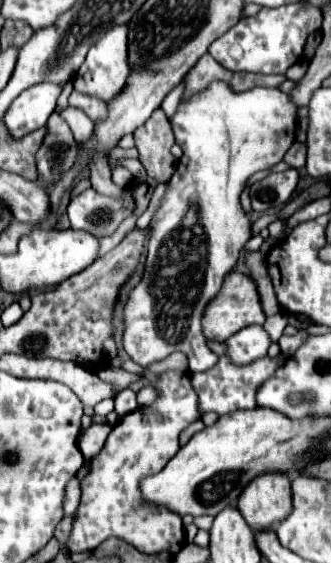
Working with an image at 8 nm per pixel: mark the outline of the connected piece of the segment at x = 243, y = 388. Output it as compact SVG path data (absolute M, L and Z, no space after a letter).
M279 354L277 358L265 356L263 360L257 360L253 366L233 366L231 362L225 362L225 356L221 356L213 370L191 376L193 388L201 400L201 412L215 412L219 416L225 416L231 414L233 410L251 410L257 404L255 402L257 386L261 386L261 382L265 382L265 378L269 378L269 374L273 374L273 370L277 370L281 362L285 362L283 354Z

